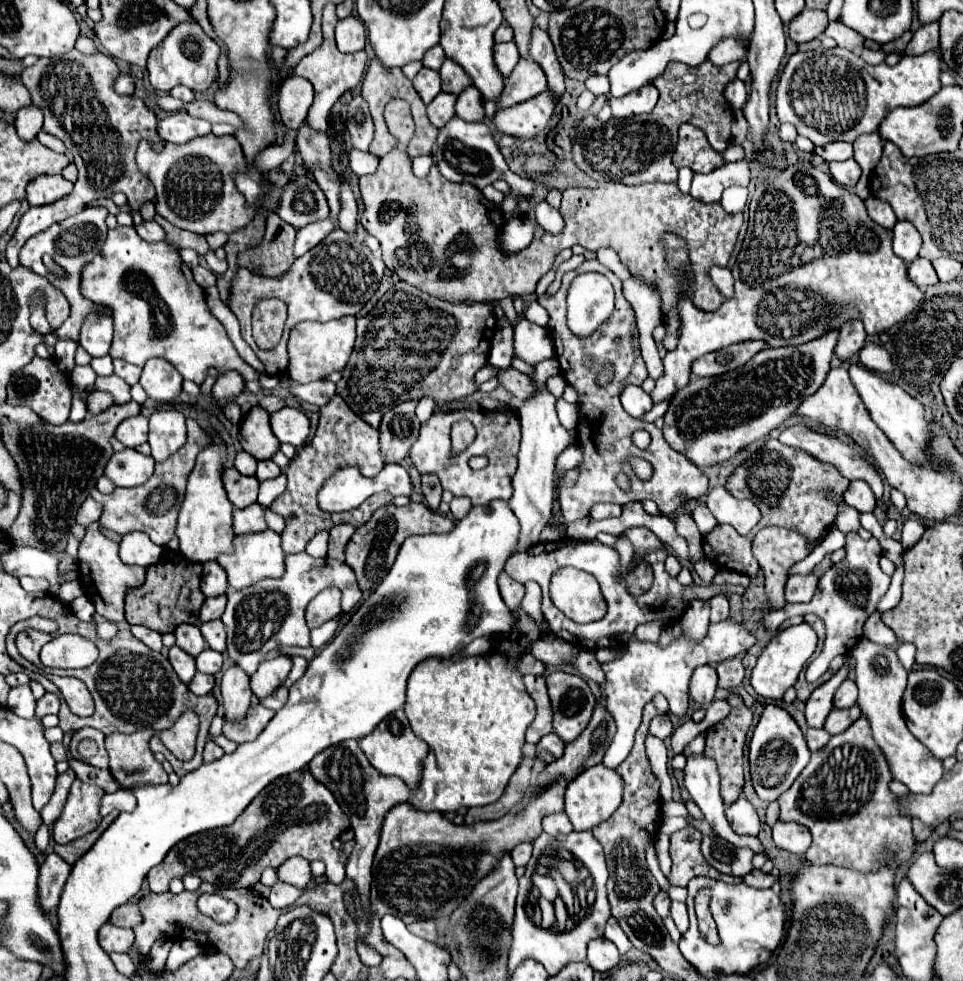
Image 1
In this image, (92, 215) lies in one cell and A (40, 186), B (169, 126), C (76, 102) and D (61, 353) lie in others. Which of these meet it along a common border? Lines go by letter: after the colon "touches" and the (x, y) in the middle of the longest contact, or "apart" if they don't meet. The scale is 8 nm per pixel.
A: apart
B: apart
C: touches (48, 227)
D: touches (68, 337)

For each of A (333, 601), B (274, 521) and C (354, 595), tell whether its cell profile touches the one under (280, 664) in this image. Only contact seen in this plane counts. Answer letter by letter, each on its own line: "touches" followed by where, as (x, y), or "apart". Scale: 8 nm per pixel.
A: apart
B: apart
C: touches (257, 668)

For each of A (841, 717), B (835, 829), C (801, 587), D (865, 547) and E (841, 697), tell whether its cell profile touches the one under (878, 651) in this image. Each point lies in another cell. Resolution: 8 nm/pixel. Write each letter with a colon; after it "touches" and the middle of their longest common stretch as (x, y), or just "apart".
A: touches (859, 709)
B: touches (878, 745)
C: apart
D: touches (854, 645)
E: touches (857, 691)

